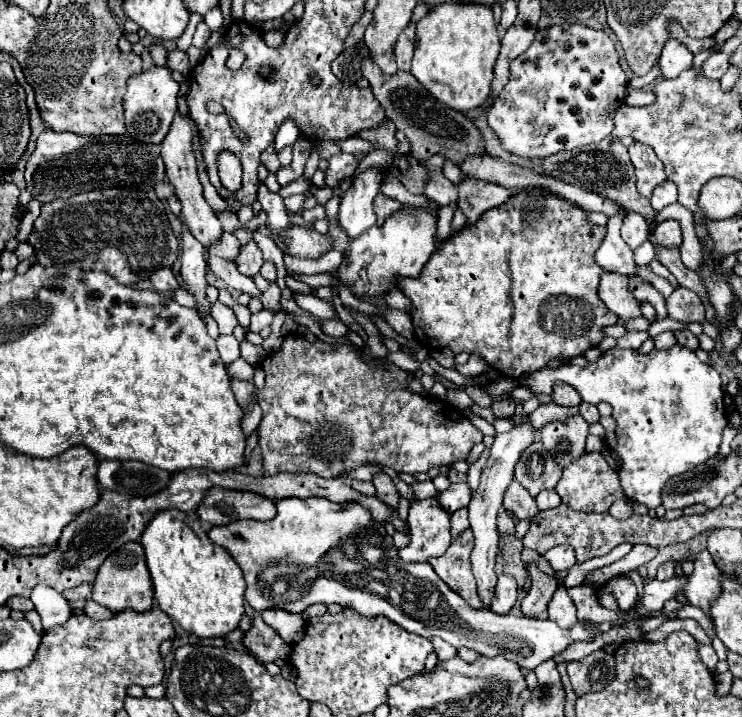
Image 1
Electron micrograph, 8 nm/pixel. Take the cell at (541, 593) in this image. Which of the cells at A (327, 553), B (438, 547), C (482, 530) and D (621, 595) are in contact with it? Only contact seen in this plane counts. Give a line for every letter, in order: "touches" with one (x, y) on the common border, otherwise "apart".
A: touches (530, 616)
B: apart
C: apart
D: apart

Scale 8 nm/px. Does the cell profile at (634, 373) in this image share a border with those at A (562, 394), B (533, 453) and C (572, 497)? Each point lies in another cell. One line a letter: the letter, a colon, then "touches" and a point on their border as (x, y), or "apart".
A: touches (569, 385)
B: apart
C: touches (621, 485)

